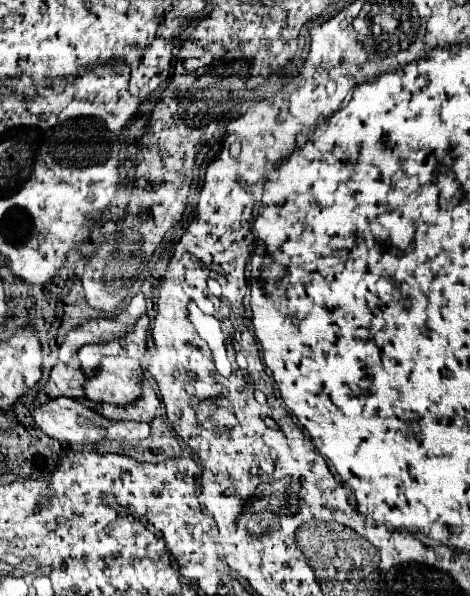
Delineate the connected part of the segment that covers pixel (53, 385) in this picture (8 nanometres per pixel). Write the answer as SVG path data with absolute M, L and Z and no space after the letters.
M73 354L69 362L59 362L53 366L43 390L47 398L59 398L59 396L79 398L85 396L83 384L85 384L85 374L81 372L77 354Z

